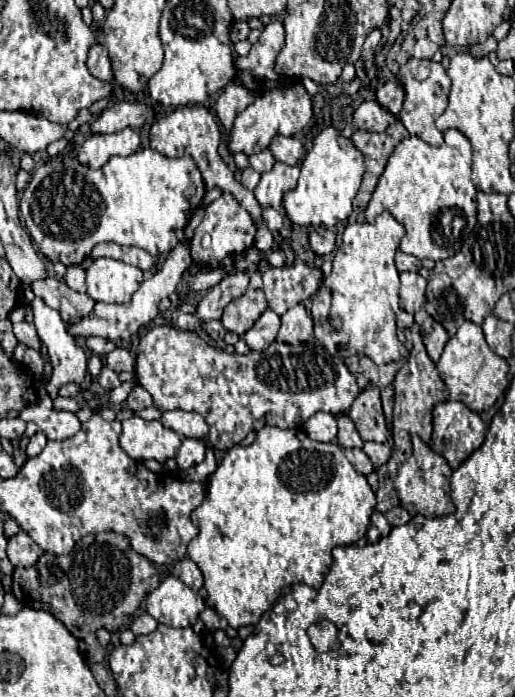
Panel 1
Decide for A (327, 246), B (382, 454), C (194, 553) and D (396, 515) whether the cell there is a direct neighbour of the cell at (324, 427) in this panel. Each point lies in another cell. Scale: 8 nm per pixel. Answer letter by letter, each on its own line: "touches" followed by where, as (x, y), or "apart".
A: apart
B: apart
C: touches (314, 439)
D: apart

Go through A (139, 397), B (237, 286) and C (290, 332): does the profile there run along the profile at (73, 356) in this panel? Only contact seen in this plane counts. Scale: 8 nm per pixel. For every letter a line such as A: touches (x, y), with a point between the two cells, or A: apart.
A: apart
B: apart
C: apart

